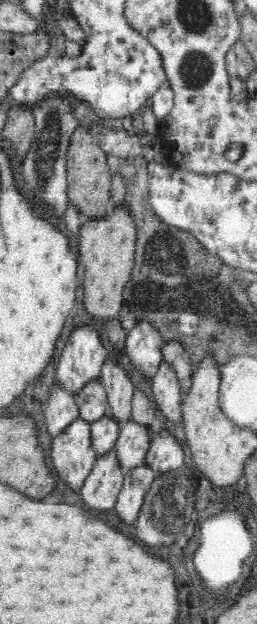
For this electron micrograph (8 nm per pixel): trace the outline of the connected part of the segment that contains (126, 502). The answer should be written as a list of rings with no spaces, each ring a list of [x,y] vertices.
[[[145,464],[123,472],[123,486],[114,506],[114,515],[126,527],[134,525],[139,516],[146,493],[155,481],[156,473]]]

